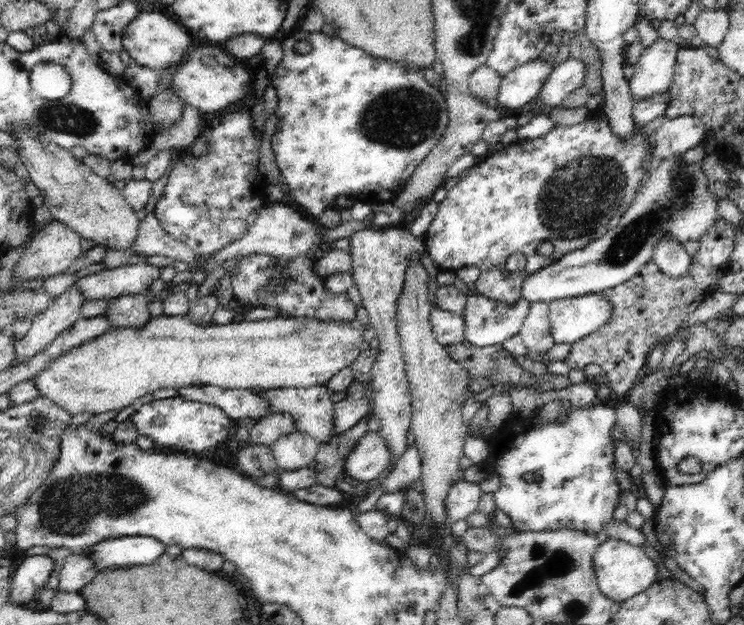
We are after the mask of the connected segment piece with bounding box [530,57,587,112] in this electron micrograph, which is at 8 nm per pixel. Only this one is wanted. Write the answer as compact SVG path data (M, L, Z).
M570 57L554 68L538 97L530 105L540 107L540 112L560 107L564 99L584 85L586 74L586 66Z

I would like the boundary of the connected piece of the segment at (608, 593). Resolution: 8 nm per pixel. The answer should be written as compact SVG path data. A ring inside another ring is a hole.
M606 540L598 546L593 557L598 587L600 587L602 594L613 602L622 603L659 580L657 560L648 556L643 548L631 546L622 540Z

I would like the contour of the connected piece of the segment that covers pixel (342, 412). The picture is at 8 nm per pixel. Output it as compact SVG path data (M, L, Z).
M353 380L346 389L346 398L334 403L334 437L350 430L371 411L369 385L366 382Z

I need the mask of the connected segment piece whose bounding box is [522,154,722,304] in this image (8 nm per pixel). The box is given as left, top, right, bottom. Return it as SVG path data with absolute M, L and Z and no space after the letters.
M672 154L664 158L658 168L651 170L618 226L608 230L598 240L592 240L582 250L564 254L560 260L538 270L536 274L524 276L523 298L531 304L550 303L574 296L602 293L606 288L624 284L636 276L640 268L649 264L658 240L671 236L680 244L690 240L700 242L706 230L716 220L722 219L718 212L716 181L706 177L701 162L685 164L679 157Z

